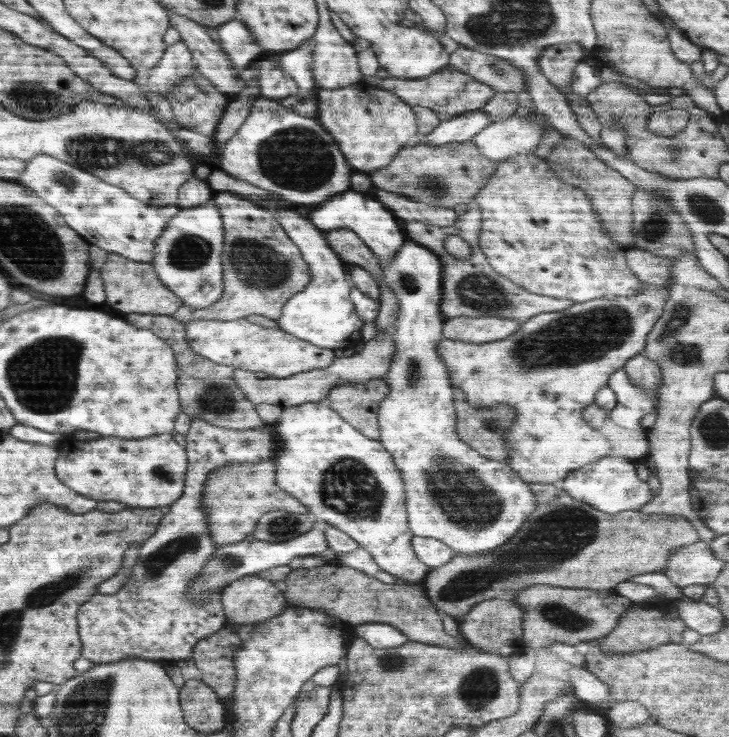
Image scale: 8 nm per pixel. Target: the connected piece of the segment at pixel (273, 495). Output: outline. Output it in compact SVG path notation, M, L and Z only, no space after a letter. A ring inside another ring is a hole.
M272 460L260 463L240 463L212 471L206 479L201 502L207 512L207 527L211 539L218 545L232 544L247 538L264 513L281 510L291 513L309 512L297 498L284 492L275 483Z

